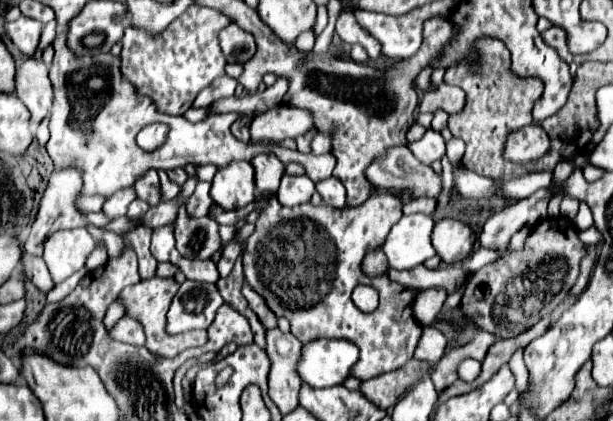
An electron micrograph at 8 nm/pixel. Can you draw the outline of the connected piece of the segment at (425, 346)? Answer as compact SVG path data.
M423 327L423 335L419 341L419 347L415 349L415 357L419 361L429 363L429 367L435 367L443 359L443 341L437 329Z

